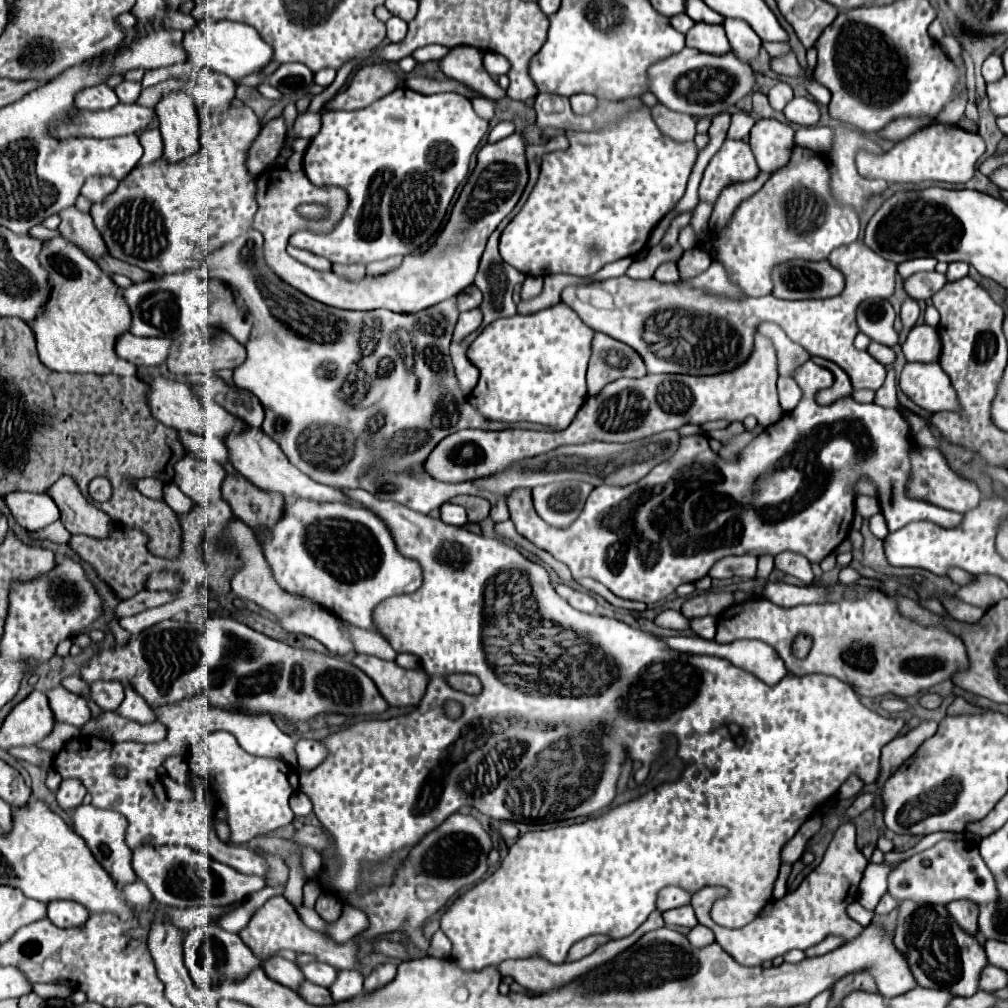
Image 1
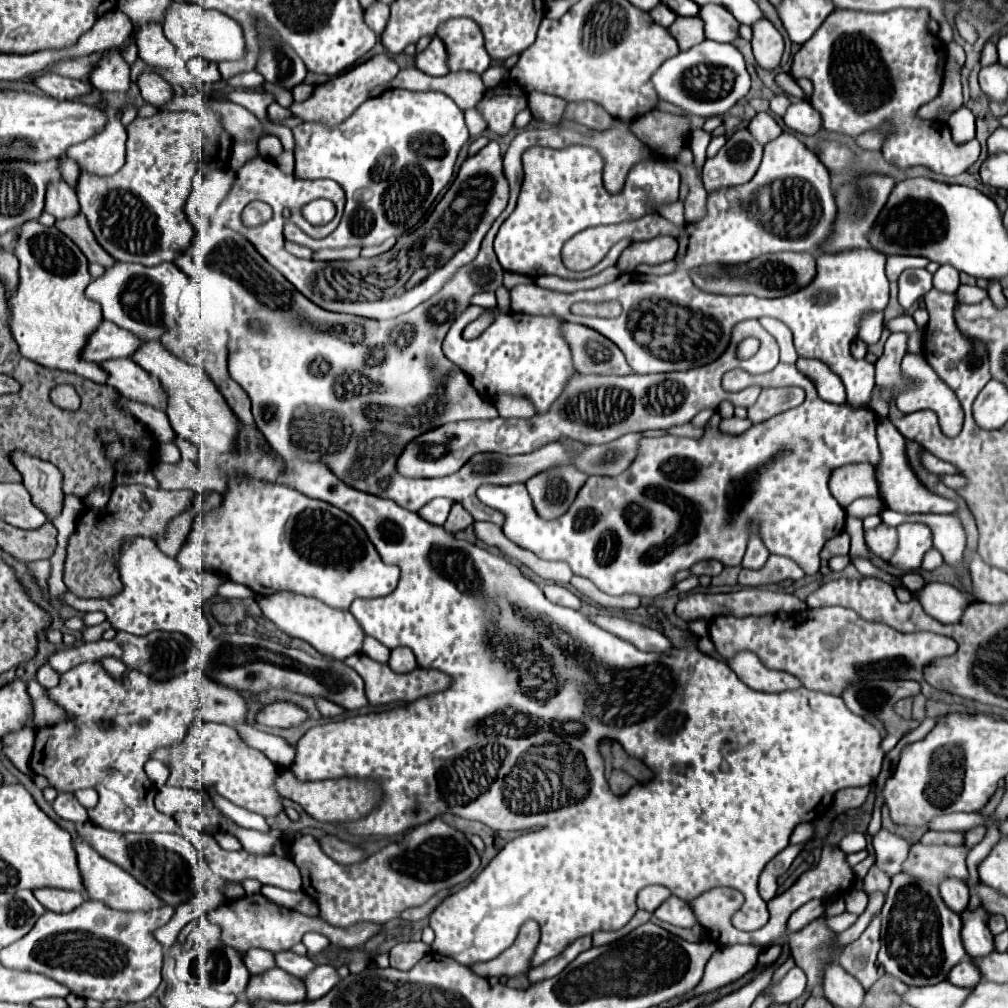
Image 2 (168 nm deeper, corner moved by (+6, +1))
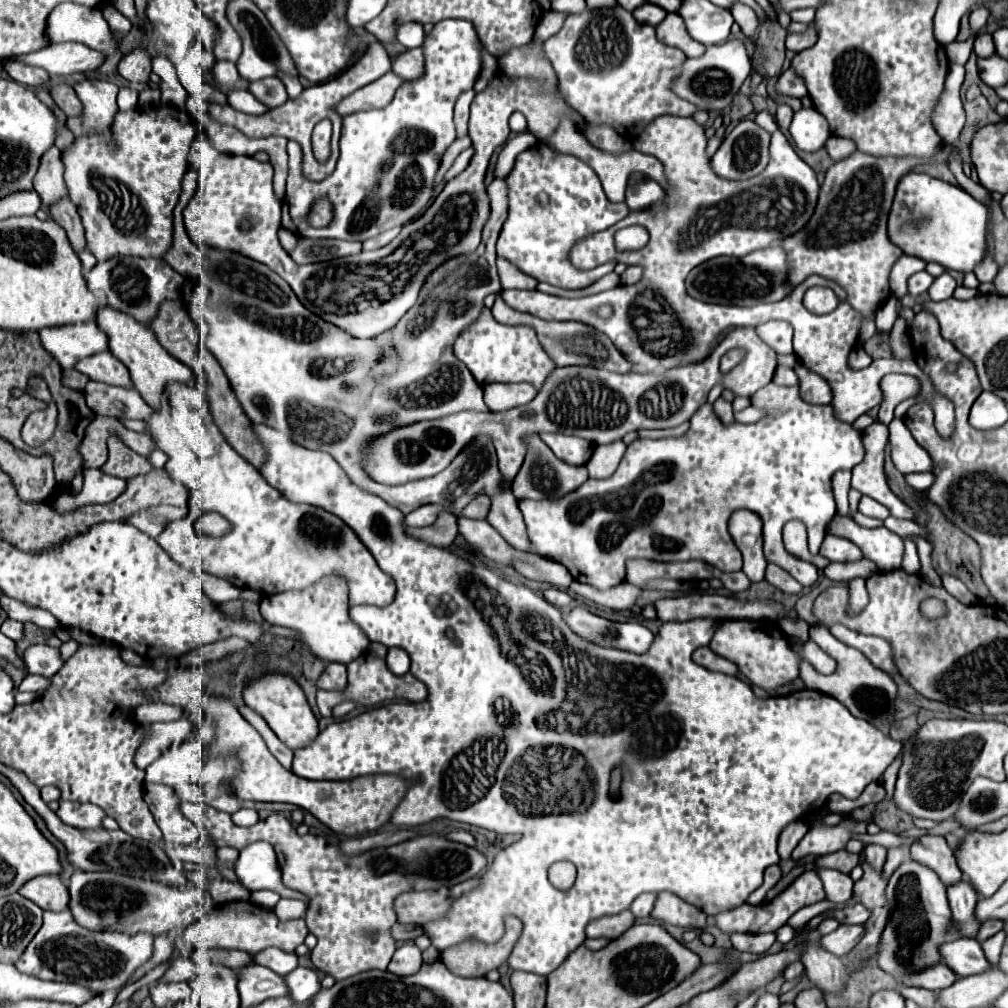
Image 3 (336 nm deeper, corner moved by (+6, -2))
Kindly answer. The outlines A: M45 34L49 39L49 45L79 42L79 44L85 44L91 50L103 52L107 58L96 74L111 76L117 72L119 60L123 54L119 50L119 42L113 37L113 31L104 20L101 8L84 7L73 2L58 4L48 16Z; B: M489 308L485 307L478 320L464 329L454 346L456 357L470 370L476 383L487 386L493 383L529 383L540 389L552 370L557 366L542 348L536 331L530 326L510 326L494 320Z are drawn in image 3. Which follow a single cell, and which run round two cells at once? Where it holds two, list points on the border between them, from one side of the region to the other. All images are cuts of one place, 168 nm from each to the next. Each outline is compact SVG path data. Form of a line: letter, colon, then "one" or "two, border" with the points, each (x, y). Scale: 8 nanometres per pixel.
A: one
B: one

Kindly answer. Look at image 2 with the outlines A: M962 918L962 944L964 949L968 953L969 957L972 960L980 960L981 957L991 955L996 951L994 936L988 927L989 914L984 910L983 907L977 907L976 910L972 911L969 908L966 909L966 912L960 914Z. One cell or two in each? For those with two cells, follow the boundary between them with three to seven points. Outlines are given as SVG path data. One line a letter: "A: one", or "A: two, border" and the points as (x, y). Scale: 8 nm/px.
A: one

